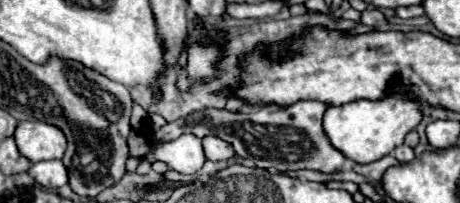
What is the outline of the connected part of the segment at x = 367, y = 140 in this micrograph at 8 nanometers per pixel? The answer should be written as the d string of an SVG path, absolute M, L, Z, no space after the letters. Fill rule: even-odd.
M392 86L384 100L356 100L326 108L322 126L326 138L332 142L332 146L336 146L336 150L340 150L340 154L344 154L348 160L370 164L400 146L404 142L404 136L414 130L420 120L420 102L410 100L402 86Z

